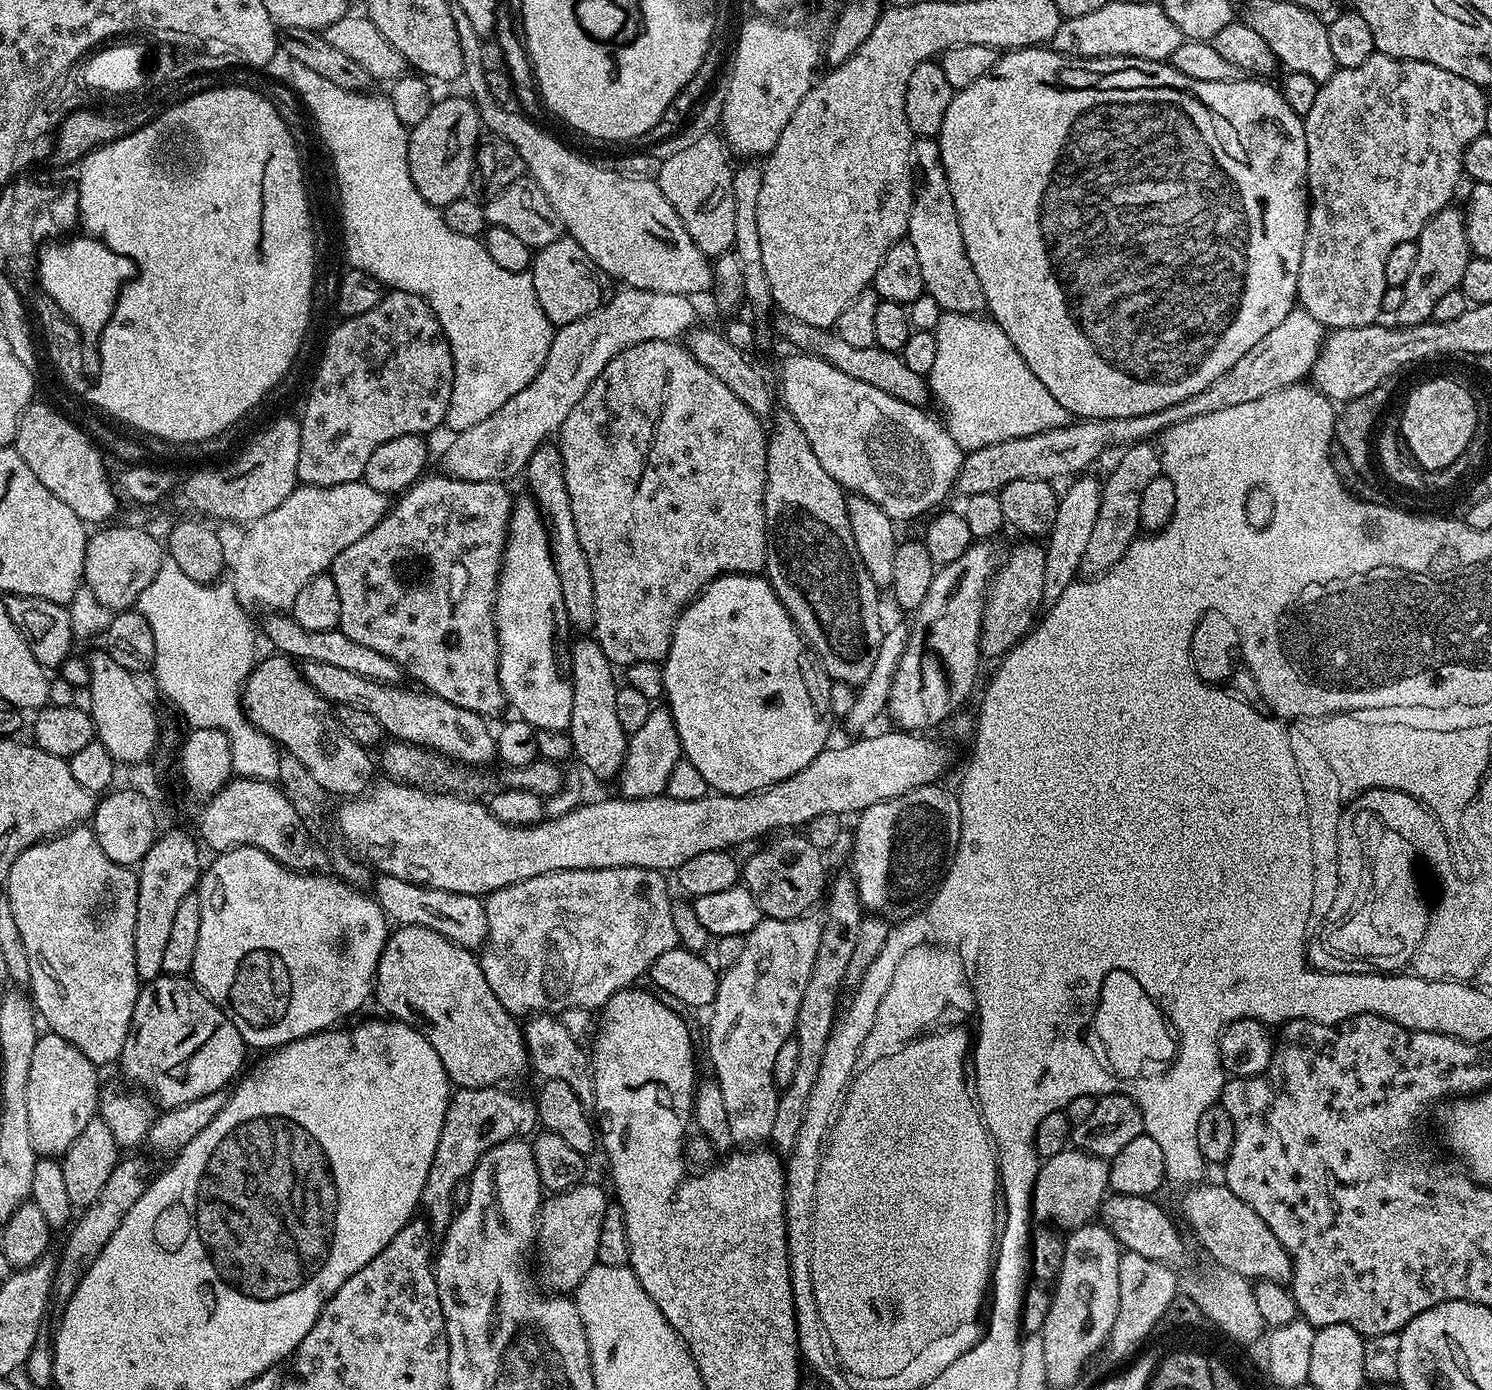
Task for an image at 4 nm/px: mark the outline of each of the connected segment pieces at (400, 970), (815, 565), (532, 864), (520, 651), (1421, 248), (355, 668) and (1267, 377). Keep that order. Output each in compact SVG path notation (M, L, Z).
M406 924L397 927L395 931L389 935L386 946L382 950L382 958L378 962L376 983L374 985L374 1000L377 1000L377 1002L388 1011L385 1013L387 1013L391 1019L400 1020L403 1024L411 1024L420 1029L420 1033L430 1042L430 1046L434 1046L434 1050L438 1050L438 1058L446 1070L449 1081L451 1081L456 1088L490 1088L500 1086L508 1082L504 1080L512 1080L515 1076L522 1075L524 1071L526 1073L529 1071L528 1047L524 1044L524 1034L521 1025L518 1023L517 1017L511 1016L502 1006L502 1002L498 1002L494 990L490 990L490 982L486 982L486 978L482 974L482 966L480 965L477 953L463 948L460 944L456 944L453 940L448 940L442 934L438 934L426 926Z
M777 411L775 420L766 450L766 578L829 677L837 684L858 686L870 678L886 631L880 625L881 593L854 546L844 489L822 470L791 414Z
M907 730L891 731L853 739L856 740L853 744L844 744L841 748L825 747L824 751L816 755L814 762L810 762L810 766L761 792L751 792L745 796L709 794L694 798L694 802L675 800L667 794L651 796L645 800L596 800L593 804L581 803L561 816L545 818L539 824L507 824L488 809L487 803L479 804L472 800L476 798L384 778L381 784L373 783L367 791L341 803L344 805L336 812L336 828L344 835L345 842L357 848L361 852L359 855L377 873L402 878L424 888L481 898L499 888L514 886L514 882L526 882L526 878L538 878L547 872L562 870L651 868L654 872L668 874L680 868L682 862L690 862L690 858L706 850L732 850L735 844L756 840L767 832L796 830L799 824L800 827L806 826L810 818L818 818L818 814L859 814L878 802L886 802L910 790L937 783L941 779L939 776L948 768L947 750L938 741L927 740L927 735Z
M531 495L524 496L512 505L512 513L508 519L508 540L504 543L504 560L500 564L500 580L496 584L496 637L498 638L498 678L502 682L504 699L513 708L519 719L532 725L533 728L548 732L567 733L570 726L570 710L574 706L574 694L572 693L572 677L570 675L570 625L566 618L566 605L562 602L562 586L558 586L558 570L552 561L552 541L548 534L548 525L540 514L536 501Z
M1449 206L1434 214L1415 242L1418 259L1414 262L1410 278L1406 278L1404 283L1402 307L1394 313L1395 323L1400 326L1429 323L1430 305L1450 294L1450 290L1460 287L1462 270L1466 270L1466 262L1470 258L1468 236L1464 232L1464 212L1456 206Z
M276 614L264 624L264 632L273 644L277 653L283 654L297 662L327 662L329 666L338 666L341 670L351 670L353 674L362 674L364 678L377 680L383 684L400 684L402 673L386 654L378 654L378 650L370 650L370 646L362 646L354 642L354 638L346 638L342 631L315 632L298 626L298 622L288 614Z
M1293 307L1292 312L1286 314L1286 318L1282 318L1282 322L1278 322L1278 326L1274 326L1274 330L1270 330L1270 334L1266 334L1266 338L1262 338L1262 342L1258 342L1258 346L1254 346L1254 350L1246 350L1246 354L1242 354L1242 358L1238 358L1238 362L1234 362L1234 366L1230 366L1230 370L1226 370L1226 374L1222 374L1222 378L1214 378L1214 382L1210 382L1210 386L1206 386L1206 390L1202 390L1202 394L1194 394L1190 398L1186 398L1186 402L1176 402L1174 406L1166 406L1166 410L1158 410L1154 414L1142 414L1138 418L1106 418L1105 420L1080 418L1061 428L1046 430L1042 434L1003 440L985 448L975 448L974 451L965 455L964 464L960 467L960 473L956 479L955 495L967 498L974 494L999 493L1001 488L1018 478L1038 478L1049 482L1056 482L1059 476L1072 478L1091 469L1088 467L1103 454L1104 448L1118 450L1123 446L1146 442L1157 437L1170 426L1176 426L1178 422L1186 422L1190 418L1198 418L1202 414L1214 414L1214 410L1227 410L1230 406L1242 406L1242 402L1254 402L1254 398L1262 398L1274 390L1282 390L1292 384L1301 383L1311 373L1312 367L1316 365L1325 335L1324 325L1314 319L1305 308Z

